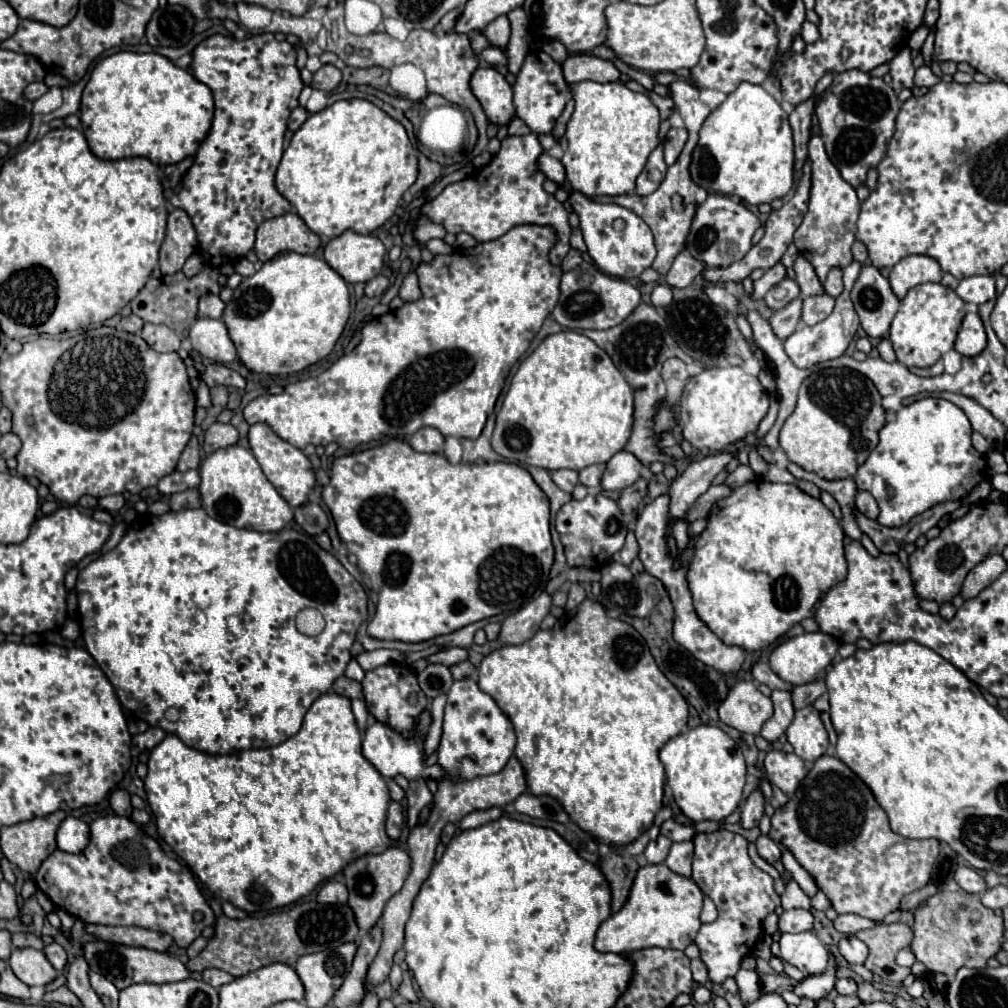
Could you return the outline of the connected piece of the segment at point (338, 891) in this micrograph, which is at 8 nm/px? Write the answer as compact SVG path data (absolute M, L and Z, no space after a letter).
M334 880L326 881L317 894L317 902L321 904L345 904L347 902L347 886Z

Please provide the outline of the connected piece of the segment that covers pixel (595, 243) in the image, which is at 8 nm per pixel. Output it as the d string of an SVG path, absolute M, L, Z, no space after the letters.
M575 190L569 194L569 204L573 206L573 210L581 220L581 232L589 256L605 274L629 280L629 278L637 278L645 268L653 264L655 260L653 234L649 226L635 212L617 204L597 204Z

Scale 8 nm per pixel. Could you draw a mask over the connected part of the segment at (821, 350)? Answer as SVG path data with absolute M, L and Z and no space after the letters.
M845 286L843 294L837 298L835 310L821 322L813 324L813 326L801 326L797 328L787 340L785 340L785 352L791 358L791 362L797 368L809 368L811 364L817 362L827 362L827 360L835 360L839 356L845 354L849 342L853 340L855 332L859 328L859 316L857 312L851 308L851 300L849 300L849 286Z

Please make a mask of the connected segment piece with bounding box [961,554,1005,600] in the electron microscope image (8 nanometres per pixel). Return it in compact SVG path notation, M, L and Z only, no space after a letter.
M999 554L989 556L981 564L977 564L963 582L963 590L961 590L963 600L973 600L981 590L985 590L989 584L993 584L1003 572L1005 572L1005 560Z

